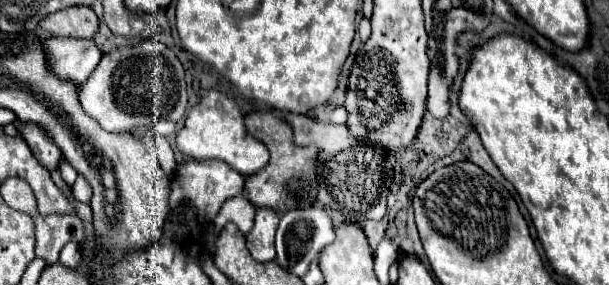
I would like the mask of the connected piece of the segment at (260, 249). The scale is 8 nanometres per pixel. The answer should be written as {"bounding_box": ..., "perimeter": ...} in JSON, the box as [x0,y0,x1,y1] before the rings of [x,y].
{"bounding_box":[247,209,279,261],"perimeter":[[[257,209],[253,229],[247,233],[247,247],[255,261],[275,259],[275,229],[279,225],[279,215],[273,209]]]}

